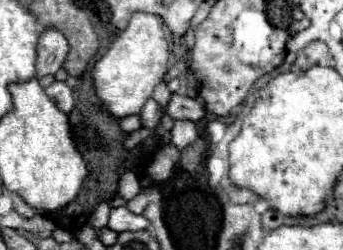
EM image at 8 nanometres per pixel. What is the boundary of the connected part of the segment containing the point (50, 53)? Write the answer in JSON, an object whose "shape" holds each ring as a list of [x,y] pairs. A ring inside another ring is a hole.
{"shape":[[[47,28],[39,38],[37,48],[37,76],[55,74],[65,62],[69,52],[69,44],[59,30]]]}

